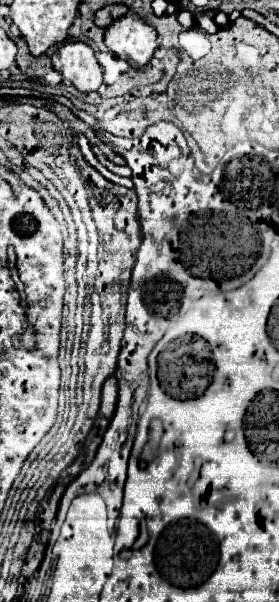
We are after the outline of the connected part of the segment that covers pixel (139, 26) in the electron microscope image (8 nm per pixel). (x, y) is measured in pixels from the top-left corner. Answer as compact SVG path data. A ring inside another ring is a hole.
M123 16L105 30L105 46L135 68L145 66L157 48L157 32L141 18Z

